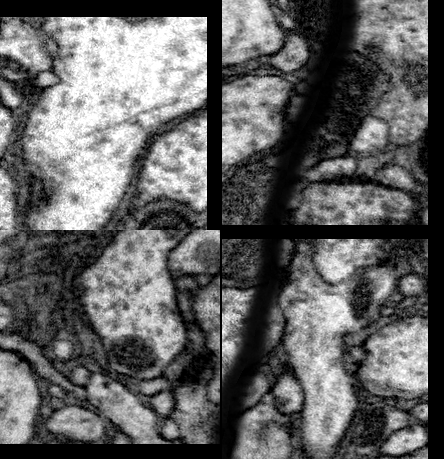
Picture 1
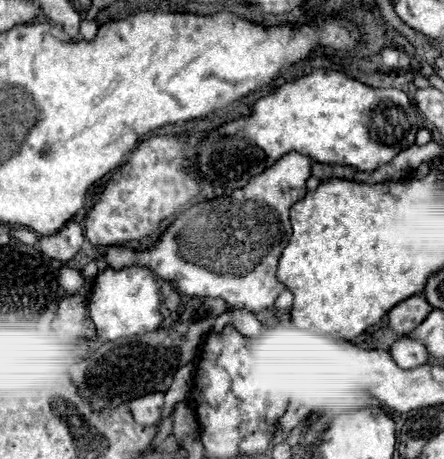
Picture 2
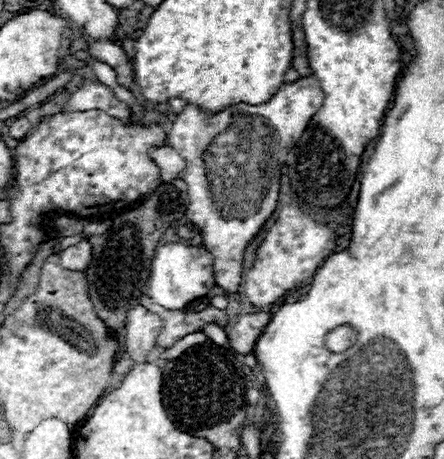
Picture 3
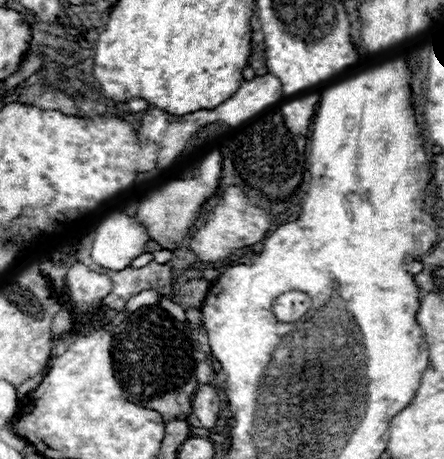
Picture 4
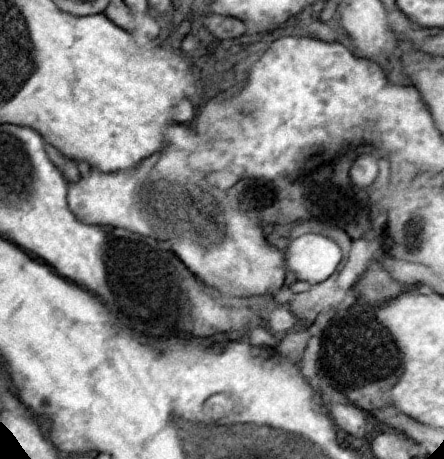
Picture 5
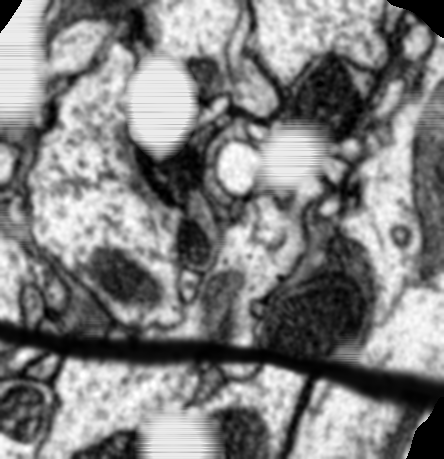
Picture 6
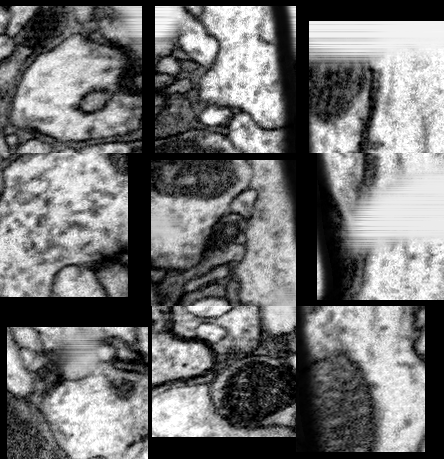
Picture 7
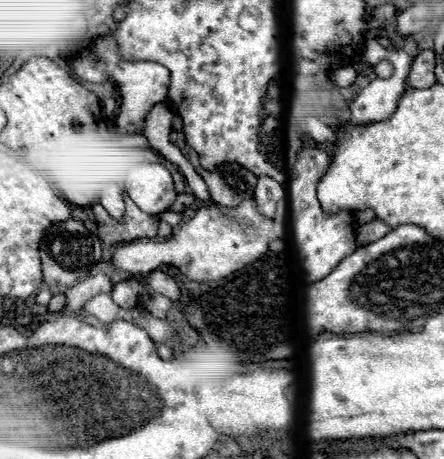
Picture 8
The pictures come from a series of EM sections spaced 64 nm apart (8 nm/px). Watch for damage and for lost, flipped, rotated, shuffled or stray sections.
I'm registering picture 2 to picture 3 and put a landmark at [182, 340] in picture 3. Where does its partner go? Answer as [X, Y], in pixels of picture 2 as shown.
[58, 306]

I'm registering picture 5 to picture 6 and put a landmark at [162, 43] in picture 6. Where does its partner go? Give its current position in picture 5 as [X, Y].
[441, 203]

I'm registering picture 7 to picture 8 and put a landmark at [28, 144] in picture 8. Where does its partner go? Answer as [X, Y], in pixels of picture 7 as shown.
[130, 438]

